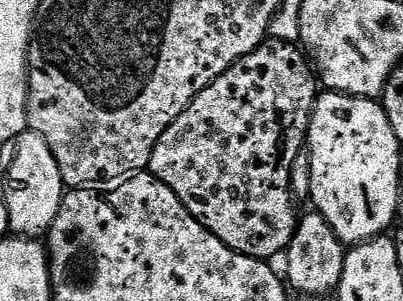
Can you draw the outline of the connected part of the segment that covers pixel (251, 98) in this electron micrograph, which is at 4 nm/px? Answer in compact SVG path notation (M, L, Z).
M270 38L256 50L252 50L252 54L240 58L231 68L224 70L224 74L220 74L207 88L200 90L200 94L194 96L192 103L173 122L166 126L164 134L160 134L160 138L152 150L148 165L150 175L155 176L160 182L168 185L176 194L176 198L180 198L180 202L184 207L213 236L220 238L220 242L227 244L232 251L239 252L245 256L254 256L258 260L269 261L271 259L270 256L281 257L286 249L290 247L294 237L294 229L296 227L294 203L296 203L296 200L292 195L292 173L294 163L303 155L304 145L307 143L310 130L310 115L314 112L314 101L320 95L320 84L316 79L316 72L312 67L311 61L297 47L295 48L290 44L285 44L282 40Z

